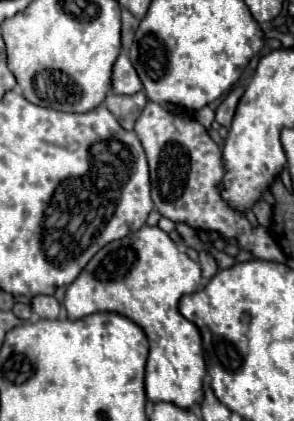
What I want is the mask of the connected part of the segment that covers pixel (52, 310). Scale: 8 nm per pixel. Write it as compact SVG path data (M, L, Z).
M34 296L32 298L32 310L38 318L56 320L60 314L60 304L56 302L54 296Z

